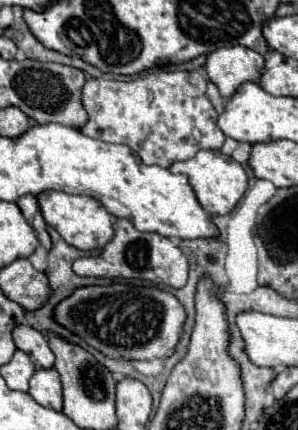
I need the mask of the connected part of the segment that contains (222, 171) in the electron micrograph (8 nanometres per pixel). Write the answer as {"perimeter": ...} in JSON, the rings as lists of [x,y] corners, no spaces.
{"perimeter":[[[200,150],[194,158],[172,164],[170,172],[188,176],[192,188],[196,190],[198,202],[212,216],[230,214],[236,208],[236,204],[240,202],[240,198],[244,196],[246,188],[248,188],[248,176],[246,176],[244,168],[234,158],[224,156],[220,150]]]}

